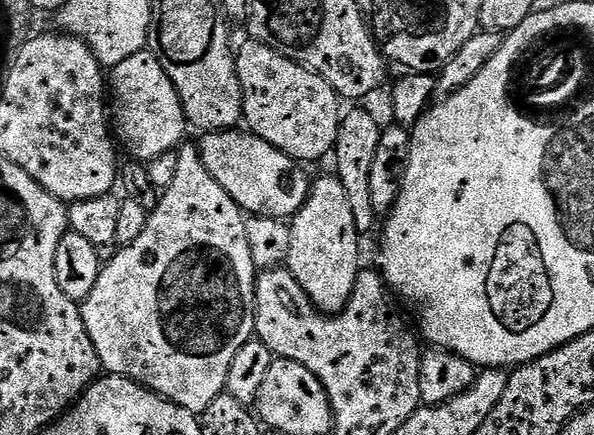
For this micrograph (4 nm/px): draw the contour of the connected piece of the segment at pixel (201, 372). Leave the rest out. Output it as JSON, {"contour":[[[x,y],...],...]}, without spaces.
{"contour":[[[184,143],[179,146],[178,172],[174,175],[174,183],[170,183],[170,187],[160,193],[160,201],[152,210],[150,210],[148,214],[148,222],[142,231],[142,235],[138,235],[138,239],[134,239],[134,243],[117,248],[116,254],[106,262],[103,268],[101,268],[100,274],[98,275],[98,283],[94,283],[94,291],[90,291],[88,298],[86,298],[80,305],[80,314],[84,320],[86,331],[94,343],[94,351],[98,351],[100,368],[105,374],[114,377],[128,377],[132,381],[136,381],[138,384],[146,386],[147,389],[152,390],[152,392],[158,394],[158,396],[174,402],[178,407],[182,407],[186,411],[199,415],[206,411],[206,407],[210,407],[210,403],[214,403],[214,399],[218,399],[220,393],[227,390],[228,376],[230,375],[230,363],[234,363],[234,355],[238,355],[238,351],[242,351],[242,347],[247,341],[253,340],[256,331],[256,278],[258,276],[258,270],[254,263],[254,255],[250,255],[250,243],[246,240],[246,214],[244,210],[240,208],[238,203],[234,203],[234,199],[230,199],[230,195],[226,195],[226,191],[222,191],[222,183],[218,183],[218,179],[214,179],[214,175],[210,175],[210,171],[206,171],[206,163],[202,163],[202,155],[200,154],[199,148],[197,148],[195,144],[188,144],[189,143]]]}

